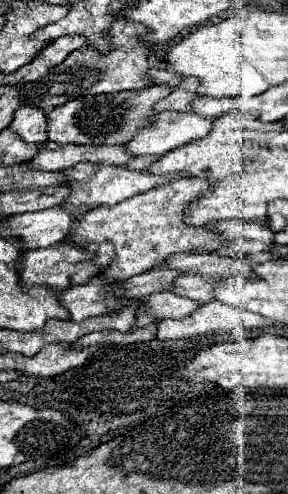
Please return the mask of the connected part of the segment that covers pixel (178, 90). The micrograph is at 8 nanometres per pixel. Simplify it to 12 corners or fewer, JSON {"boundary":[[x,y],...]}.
{"boundary":[[186,77],[154,111],[188,111],[198,79]]}

